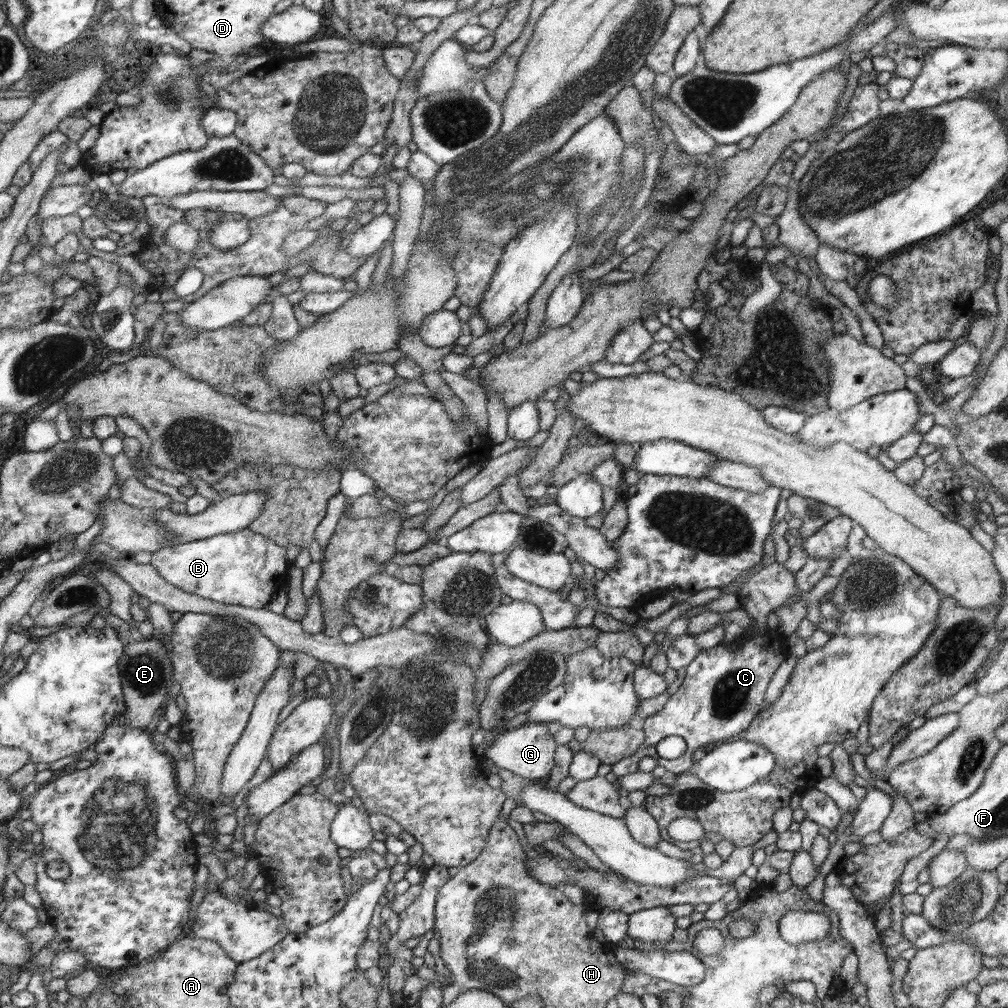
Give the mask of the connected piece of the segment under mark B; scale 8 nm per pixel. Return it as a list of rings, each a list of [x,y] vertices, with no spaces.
[[[249,528],[204,540],[168,545],[152,554],[151,566],[166,582],[206,600],[246,608],[265,608],[272,594],[289,583],[282,545]]]

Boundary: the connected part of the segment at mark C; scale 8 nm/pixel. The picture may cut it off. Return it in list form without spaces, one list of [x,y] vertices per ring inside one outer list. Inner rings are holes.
[[[768,632],[762,635],[762,638],[742,635],[730,644],[702,649],[686,667],[684,681],[676,693],[670,696],[664,708],[644,719],[643,745],[628,758],[628,762],[622,760],[611,765],[612,774],[619,777],[636,772],[638,760],[644,756],[655,758],[658,765],[664,766],[672,775],[693,773],[692,768],[697,763],[693,760],[693,754],[697,748],[731,740],[751,725],[761,712],[760,705],[764,702],[768,683],[787,656],[788,646],[784,638],[776,632]],[[669,736],[682,736],[686,740],[687,749],[684,756],[676,760],[666,760],[658,756],[656,744]]]

